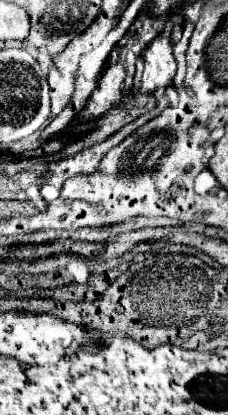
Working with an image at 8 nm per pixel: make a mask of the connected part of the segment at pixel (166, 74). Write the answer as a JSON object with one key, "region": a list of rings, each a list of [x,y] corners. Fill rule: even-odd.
{"region":[[[154,38],[150,48],[144,52],[144,74],[140,84],[140,94],[154,94],[158,88],[172,84],[176,76],[176,60],[172,56],[170,38]]]}

